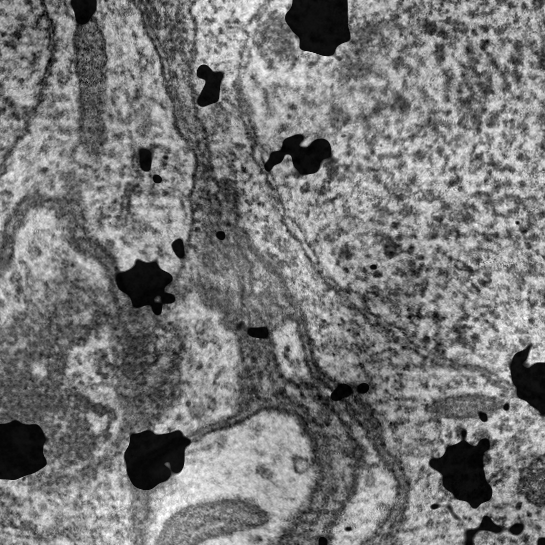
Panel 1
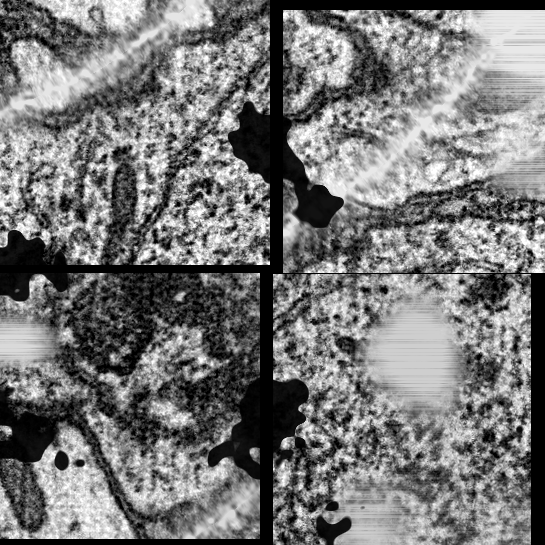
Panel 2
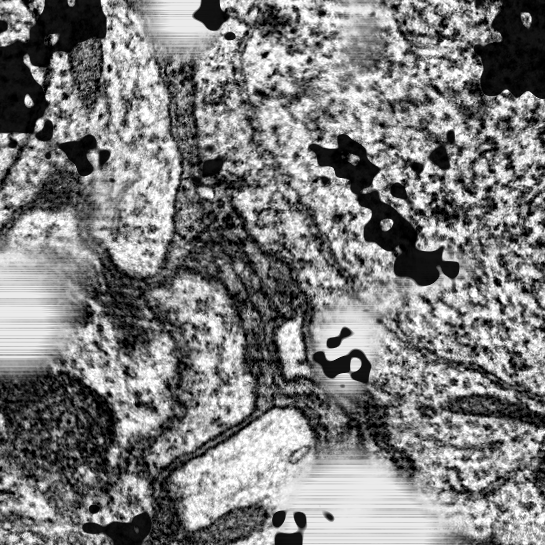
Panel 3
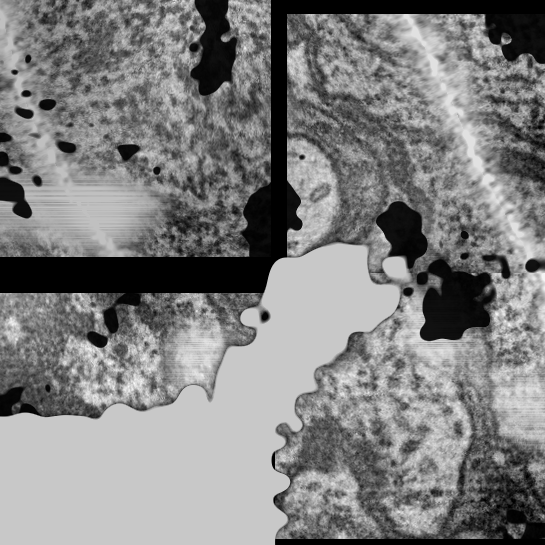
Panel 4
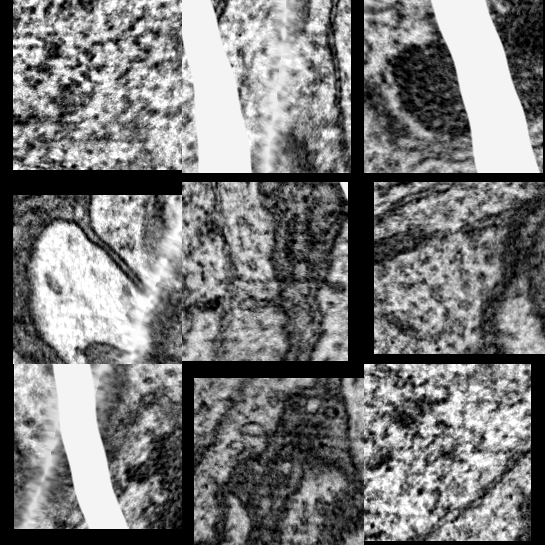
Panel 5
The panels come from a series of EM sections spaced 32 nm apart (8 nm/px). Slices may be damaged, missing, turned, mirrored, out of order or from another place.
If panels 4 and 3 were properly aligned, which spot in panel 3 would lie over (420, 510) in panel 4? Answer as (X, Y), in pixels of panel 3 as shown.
(137, 244)

